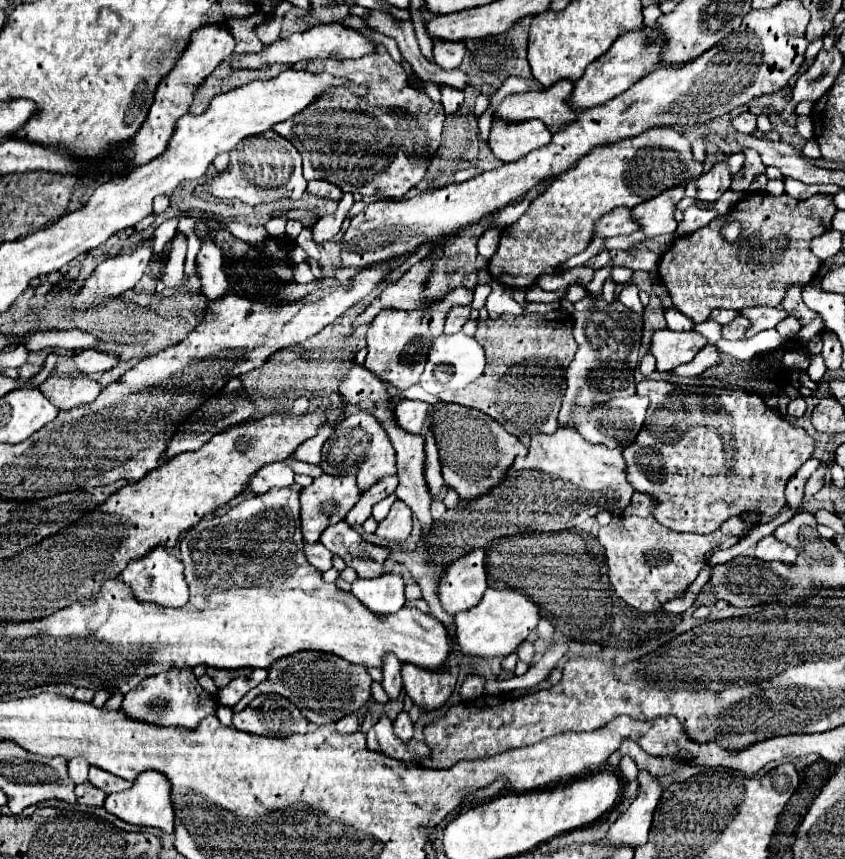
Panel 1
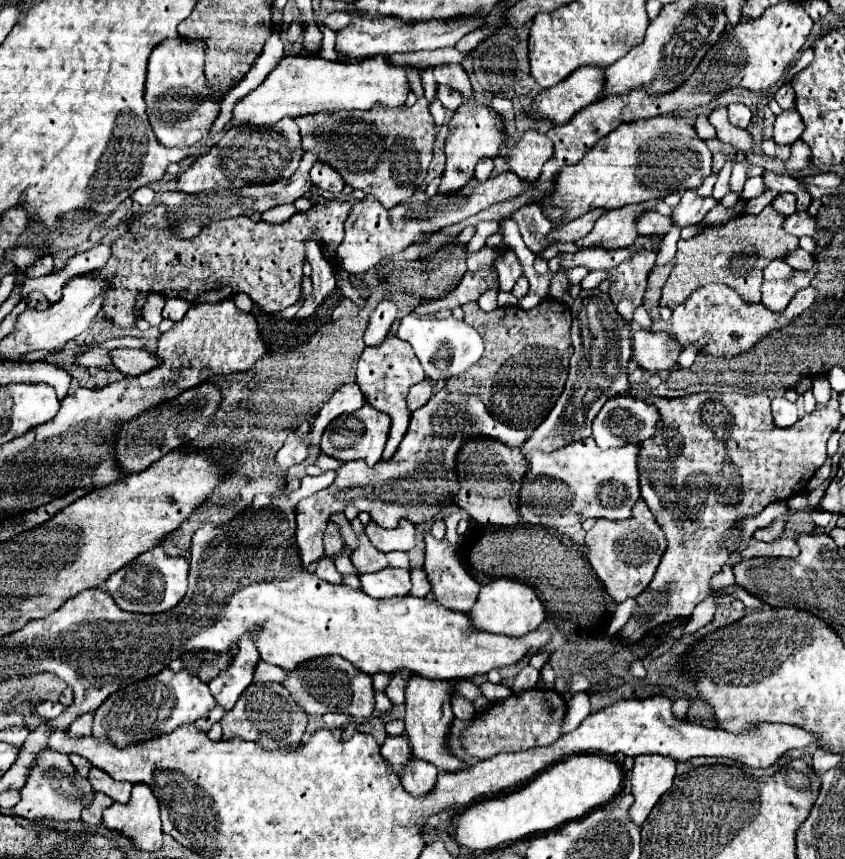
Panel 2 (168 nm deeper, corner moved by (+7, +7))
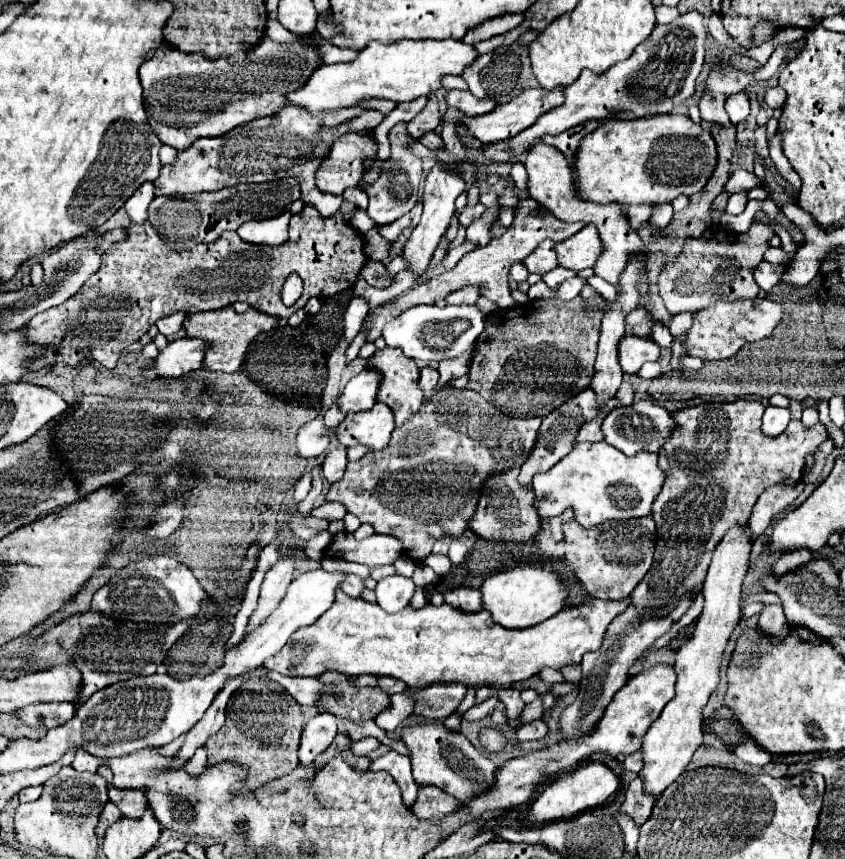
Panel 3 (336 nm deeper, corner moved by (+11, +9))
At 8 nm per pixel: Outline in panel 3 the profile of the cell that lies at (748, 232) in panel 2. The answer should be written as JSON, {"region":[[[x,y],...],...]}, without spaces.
{"region":[[[755,221],[747,233],[737,235],[735,241],[729,241],[731,235],[723,239],[715,237],[689,237],[681,255],[669,263],[659,275],[659,295],[671,315],[675,313],[695,313],[697,309],[707,307],[717,299],[751,299],[759,293],[759,287],[753,279],[755,267],[763,261],[763,253],[769,249],[769,239],[773,237],[773,227],[767,223]]]}

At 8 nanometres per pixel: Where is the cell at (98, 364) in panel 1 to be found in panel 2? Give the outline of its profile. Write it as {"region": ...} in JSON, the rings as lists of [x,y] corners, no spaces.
{"region":[[[113,349],[111,357],[113,357],[115,369],[133,377],[143,375],[161,363],[161,359],[153,351],[143,351],[143,349],[141,351],[139,349]]]}

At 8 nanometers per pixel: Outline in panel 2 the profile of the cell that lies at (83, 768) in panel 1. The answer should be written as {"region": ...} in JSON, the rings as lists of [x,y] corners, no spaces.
{"region":[[[69,755],[69,759],[71,759],[71,763],[73,763],[73,767],[79,771],[79,775],[83,775],[83,777],[87,777],[89,775],[89,769],[93,767],[85,757],[79,757],[79,755]]]}

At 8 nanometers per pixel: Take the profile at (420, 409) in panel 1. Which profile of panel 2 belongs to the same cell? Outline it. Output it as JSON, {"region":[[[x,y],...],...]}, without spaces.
{"region":[[[421,381],[411,387],[411,391],[407,395],[407,405],[411,407],[411,411],[415,411],[415,409],[423,407],[431,399],[431,395],[433,395],[433,385],[429,381]]]}

